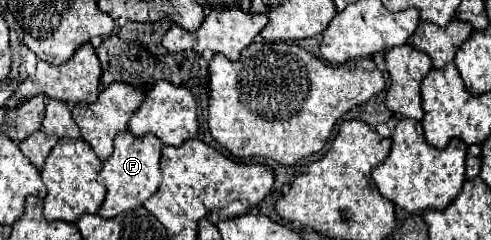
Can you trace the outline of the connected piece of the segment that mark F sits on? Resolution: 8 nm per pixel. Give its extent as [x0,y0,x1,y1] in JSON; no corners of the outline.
[99,130,161,218]

